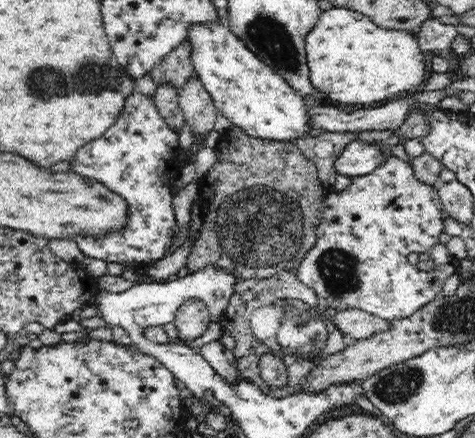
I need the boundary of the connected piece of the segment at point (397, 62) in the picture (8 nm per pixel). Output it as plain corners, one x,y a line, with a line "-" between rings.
332,7
321,11
316,26
305,38
305,51
310,80
315,90
324,92
333,105
362,104
366,107
382,100
390,100
400,92
409,92
426,80
424,54
418,47
414,33
403,29
380,28
364,13
350,8

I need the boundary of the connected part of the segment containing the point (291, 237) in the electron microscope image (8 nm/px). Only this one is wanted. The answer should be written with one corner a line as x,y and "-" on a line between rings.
231,126
219,136
218,144
213,148
217,161
197,183
189,183
173,194
172,204
180,230
166,255
179,248
190,233
190,210
195,201
200,202
201,229
193,244
185,267
189,273
206,264
218,264
228,272
236,274
238,281
250,278
270,278
279,271
298,272
298,266
308,250
312,250
317,241
317,228
323,216
323,200
328,189
320,182
316,165
302,154
294,143
262,140
248,136
240,127

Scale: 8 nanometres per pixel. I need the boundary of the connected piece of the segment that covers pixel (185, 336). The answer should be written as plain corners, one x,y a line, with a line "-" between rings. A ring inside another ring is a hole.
192,299
177,309
173,323
178,329
178,337
182,340
194,341
206,332
211,317
206,304

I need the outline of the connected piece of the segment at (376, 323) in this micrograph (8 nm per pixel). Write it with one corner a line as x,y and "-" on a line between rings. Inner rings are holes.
359,309
338,311
331,320
337,328
350,337
358,340
368,339
370,336
388,330
390,321
383,320
374,314

